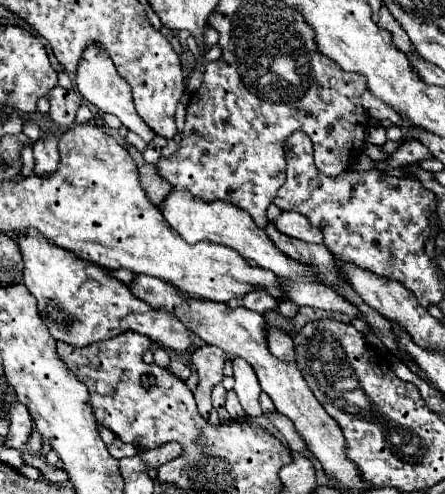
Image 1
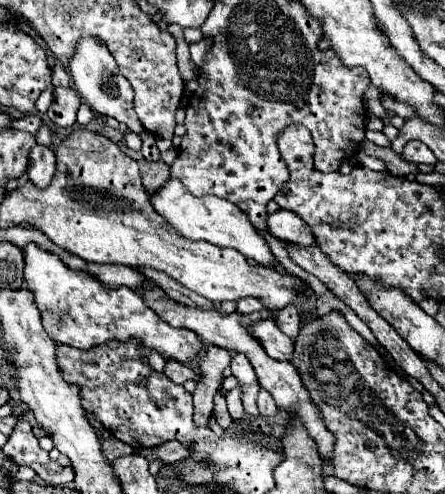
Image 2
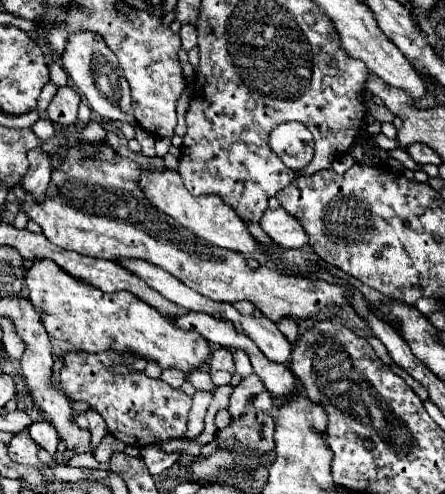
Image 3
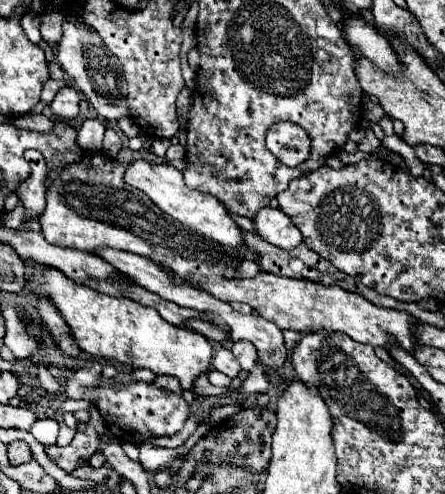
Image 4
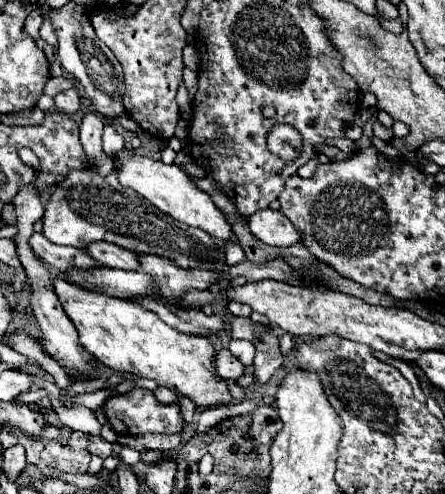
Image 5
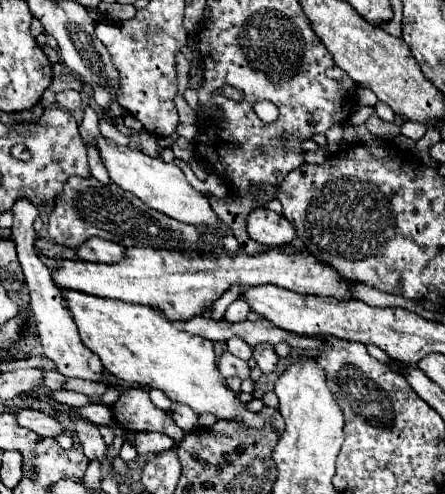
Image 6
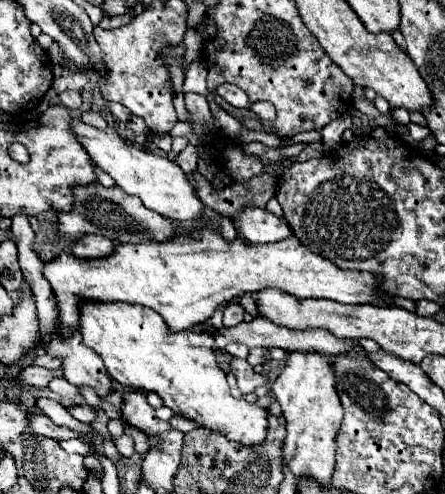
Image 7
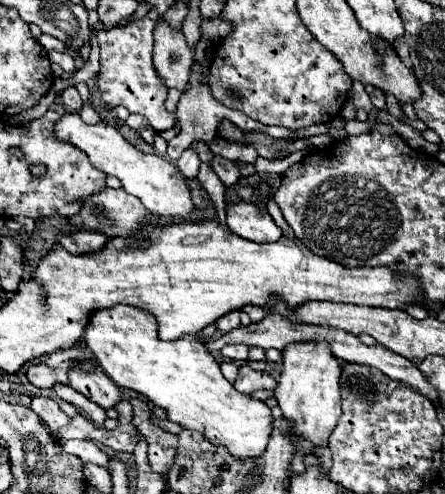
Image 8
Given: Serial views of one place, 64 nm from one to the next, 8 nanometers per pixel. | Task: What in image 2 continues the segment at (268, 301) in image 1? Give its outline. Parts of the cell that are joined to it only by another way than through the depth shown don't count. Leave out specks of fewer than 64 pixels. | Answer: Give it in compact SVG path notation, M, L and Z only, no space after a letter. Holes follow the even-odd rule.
M242 298L236 302L236 310L240 314L252 314L252 312L262 312L264 306L260 306L260 302L256 298Z

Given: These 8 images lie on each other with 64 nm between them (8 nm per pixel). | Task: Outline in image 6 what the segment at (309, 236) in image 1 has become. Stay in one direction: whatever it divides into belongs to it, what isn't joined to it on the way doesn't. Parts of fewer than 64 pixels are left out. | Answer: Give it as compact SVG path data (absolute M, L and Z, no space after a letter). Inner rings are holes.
M256 208L246 218L246 230L248 236L264 246L276 246L276 244L288 244L296 240L296 232L284 216L268 210L268 208Z

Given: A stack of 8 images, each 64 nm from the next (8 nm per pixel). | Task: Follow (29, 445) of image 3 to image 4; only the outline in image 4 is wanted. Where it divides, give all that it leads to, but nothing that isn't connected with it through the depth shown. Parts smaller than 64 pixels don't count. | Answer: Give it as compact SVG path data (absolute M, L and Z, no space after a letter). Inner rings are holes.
M16 440L8 446L8 462L12 466L18 466L18 464L26 464L28 460L32 460L32 452L30 452L30 446L22 440Z

